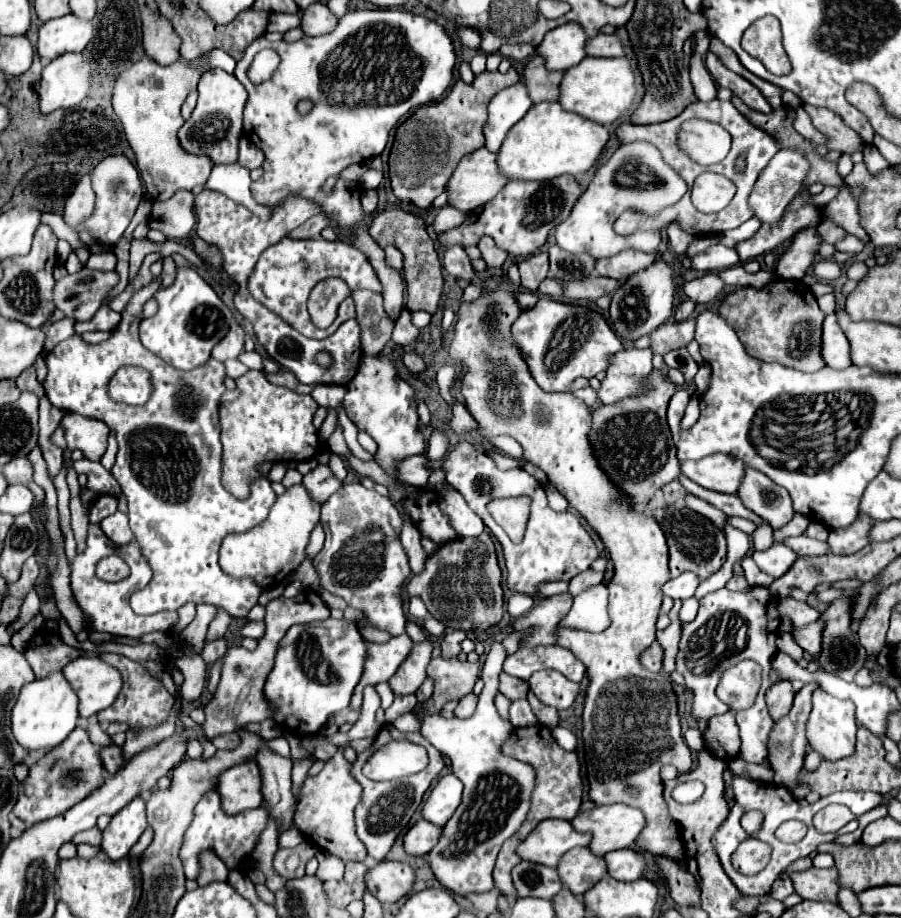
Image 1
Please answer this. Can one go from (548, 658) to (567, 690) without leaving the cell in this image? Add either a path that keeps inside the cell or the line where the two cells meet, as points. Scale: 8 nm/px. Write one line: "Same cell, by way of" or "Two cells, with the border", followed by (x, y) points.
Two cells, with the border (527, 680), (530, 679), (530, 676), (535, 671), (552, 669), (562, 673), (569, 681), (580, 682)

